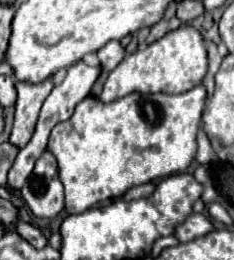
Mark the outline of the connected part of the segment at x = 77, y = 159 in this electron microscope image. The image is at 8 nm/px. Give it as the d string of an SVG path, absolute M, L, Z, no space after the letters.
M194 86L184 94L128 94L122 100L102 104L96 98L84 98L70 120L60 122L48 142L48 150L56 156L60 168L60 180L66 192L66 210L78 214L90 206L122 196L128 188L140 186L158 178L166 178L176 172L184 172L196 156L196 134L200 128L200 116L206 102L206 88Z

